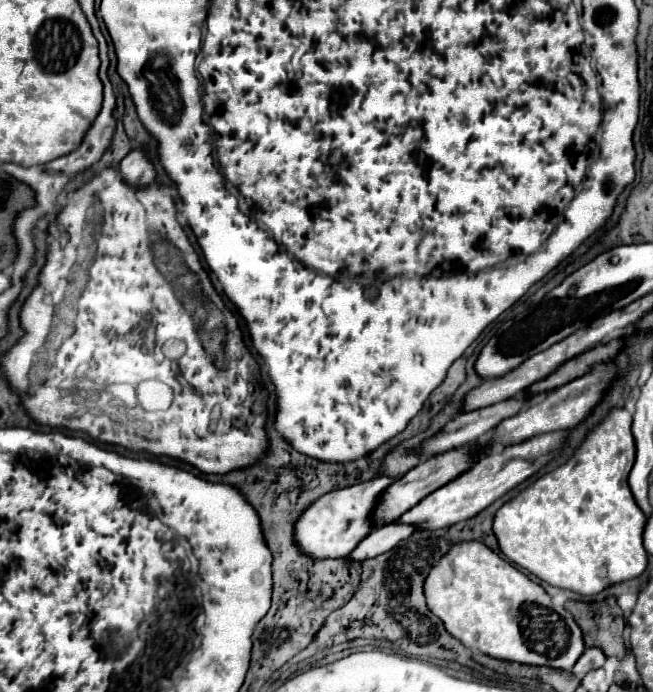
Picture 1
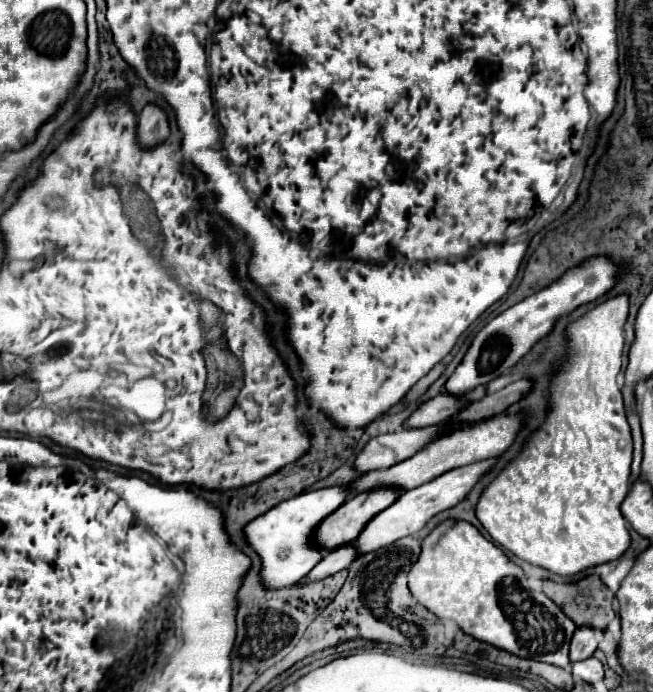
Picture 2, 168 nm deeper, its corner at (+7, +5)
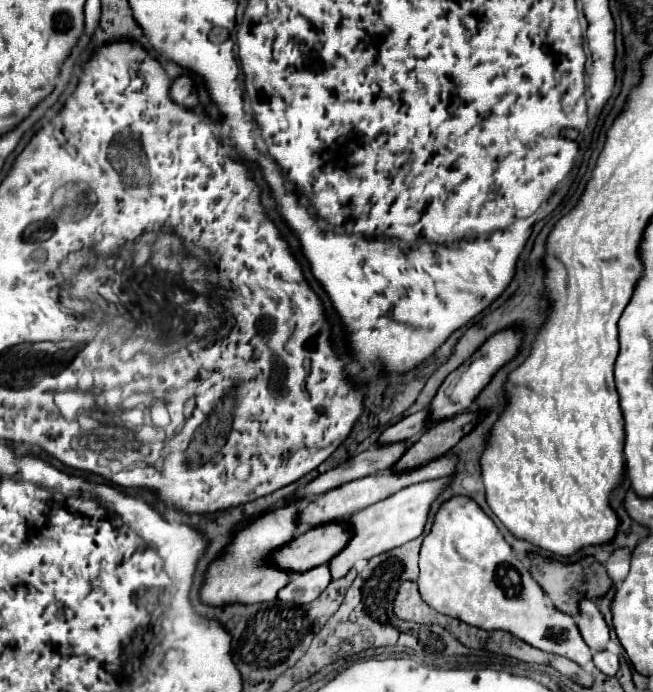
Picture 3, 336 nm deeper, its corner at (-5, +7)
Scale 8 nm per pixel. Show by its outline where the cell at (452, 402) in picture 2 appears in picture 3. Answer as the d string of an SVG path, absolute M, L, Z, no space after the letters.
M420 411L420 413L404 417L402 421L394 423L386 431L382 431L382 435L378 437L378 445L392 445L396 441L414 443L426 425L426 419L428 419L428 411Z

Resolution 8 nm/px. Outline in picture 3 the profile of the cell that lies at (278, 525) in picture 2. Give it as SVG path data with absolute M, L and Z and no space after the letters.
M296 505L282 507L272 513L266 513L264 517L256 519L250 527L236 533L234 539L224 547L222 555L208 565L204 573L204 583L200 587L200 601L210 607L224 607L236 603L252 605L276 599L278 591L290 581L292 573L278 571L266 559L270 557L268 553L276 551L276 547L292 539L292 533L296 531L296 515L298 515Z

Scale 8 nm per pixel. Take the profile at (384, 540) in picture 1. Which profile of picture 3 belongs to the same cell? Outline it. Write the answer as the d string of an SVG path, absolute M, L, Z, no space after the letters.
M320 565L310 569L308 573L298 573L286 589L280 589L278 599L290 603L312 603L330 583L330 569L328 565Z

